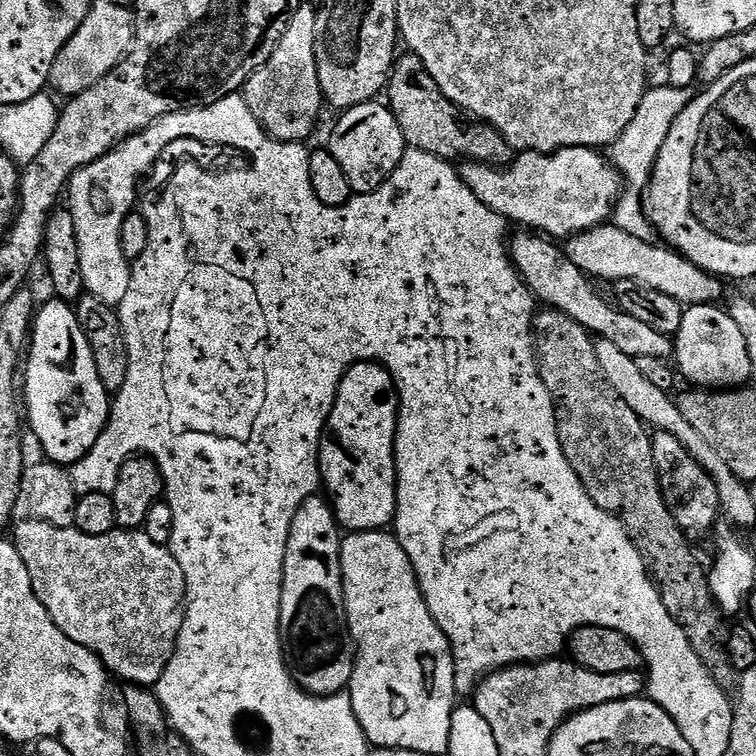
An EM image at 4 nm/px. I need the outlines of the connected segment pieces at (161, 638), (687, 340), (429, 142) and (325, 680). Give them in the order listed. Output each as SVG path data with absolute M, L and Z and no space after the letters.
M21 520L15 525L14 543L38 594L38 602L46 606L46 614L54 618L54 626L74 638L78 646L86 646L108 669L132 686L154 686L162 678L176 649L176 639L184 621L186 578L171 547L154 542L143 530L117 530L110 534L87 536L76 529L50 526L50 522Z
M693 304L685 307L682 326L674 337L674 364L679 375L689 380L689 385L700 390L731 390L743 388L753 379L750 370L750 354L746 354L746 341L743 340L734 318L728 316L723 307L716 304Z
M404 54L393 64L388 77L386 103L402 126L404 143L426 154L434 154L449 162L475 162L493 166L507 166L514 159L514 150L502 134L485 120L477 120L464 109L450 102L438 90L438 82L430 78L430 70L411 54Z
M323 495L306 498L306 502L298 506L298 514L294 514L294 522L290 522L290 538L286 542L280 603L280 642L284 645L292 677L311 696L333 696L345 691L352 683L352 671L356 665L356 658L350 647L348 621L344 615L341 539L342 529L336 521L336 509Z

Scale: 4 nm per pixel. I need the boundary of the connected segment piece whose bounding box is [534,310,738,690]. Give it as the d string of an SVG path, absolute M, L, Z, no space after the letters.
M555 310L537 311L534 321L534 339L540 377L542 382L546 382L546 390L550 390L550 398L556 403L558 438L562 442L566 462L570 462L586 494L594 498L597 506L624 523L628 537L634 542L638 554L648 567L648 573L656 582L656 589L660 591L660 597L670 618L678 622L690 646L694 646L698 658L710 670L714 682L726 690L735 689L738 673L728 661L722 632L720 636L722 616L712 601L712 592L708 588L708 573L705 565L700 565L700 560L692 549L695 548L693 541L685 536L678 522L674 522L662 498L662 490L654 466L654 450L649 429L638 418L638 414L634 414L634 410L630 410L630 406L626 406L626 402L618 398L618 390L614 390L614 386L606 382L606 374L602 374L602 366L598 366L596 340L591 332L587 332L578 322L574 322L574 318Z

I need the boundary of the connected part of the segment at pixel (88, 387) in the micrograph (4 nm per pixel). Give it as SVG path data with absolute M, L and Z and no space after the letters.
M49 299L49 304L41 303L33 319L30 339L26 345L26 363L22 368L22 404L26 409L26 424L32 427L38 443L44 447L49 461L61 466L77 464L98 442L102 430L108 425L110 394L98 378L98 366L94 366L94 353L82 326L76 317L73 305L63 300Z

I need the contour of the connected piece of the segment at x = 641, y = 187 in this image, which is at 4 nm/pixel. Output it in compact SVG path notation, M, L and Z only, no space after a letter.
M649 87L630 126L626 126L626 130L622 130L622 134L610 145L610 163L619 172L622 181L620 197L616 200L616 207L612 209L611 223L616 224L618 230L626 230L626 234L634 234L634 238L647 241L653 239L654 229L646 211L648 181L652 178L652 168L666 142L666 134L670 134L670 126L678 118L678 114L686 110L693 95L692 88Z

